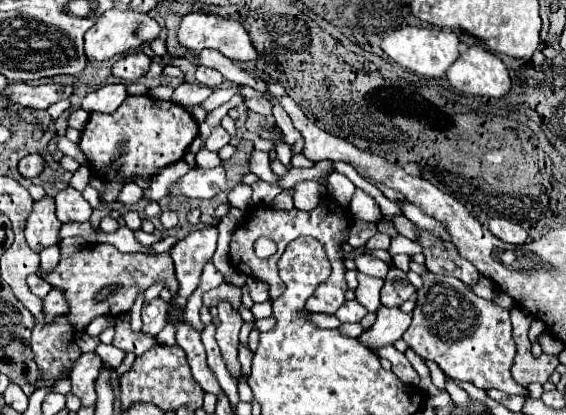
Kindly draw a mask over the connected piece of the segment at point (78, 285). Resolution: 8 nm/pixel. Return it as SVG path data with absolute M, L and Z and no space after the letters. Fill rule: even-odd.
M87 244L73 256L61 256L53 272L43 272L39 268L37 274L65 294L69 302L67 318L73 322L73 332L83 332L97 316L119 316L129 312L135 296L147 290L155 280L163 280L165 288L173 294L177 292L177 278L169 254L123 254L111 244Z

